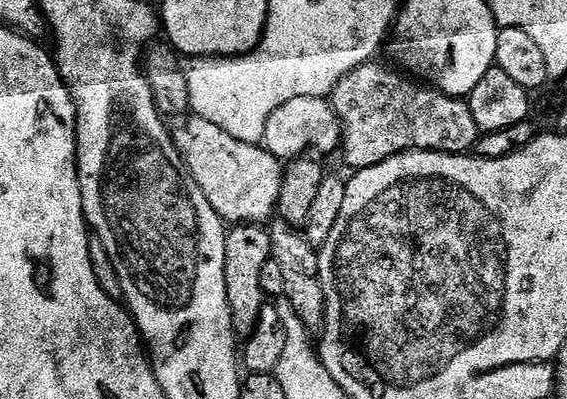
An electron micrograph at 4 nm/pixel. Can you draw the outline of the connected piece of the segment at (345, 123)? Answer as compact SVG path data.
M368 62L354 68L348 76L337 82L329 97L331 111L335 113L337 128L341 133L343 160L351 170L377 166L402 152L467 154L474 149L477 143L477 129L462 99L444 96L435 90L429 92L425 88L418 88L414 79L405 80L397 73L375 63Z

